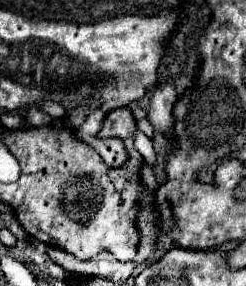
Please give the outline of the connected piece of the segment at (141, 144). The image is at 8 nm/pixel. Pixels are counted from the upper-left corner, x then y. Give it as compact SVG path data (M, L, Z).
M138 129L134 131L134 147L138 149L138 153L144 157L144 161L154 167L154 149L152 149L152 141Z

